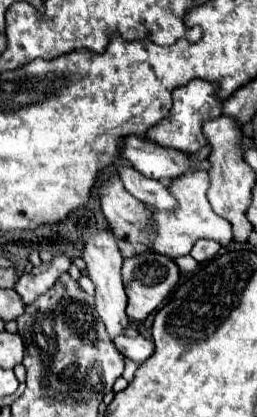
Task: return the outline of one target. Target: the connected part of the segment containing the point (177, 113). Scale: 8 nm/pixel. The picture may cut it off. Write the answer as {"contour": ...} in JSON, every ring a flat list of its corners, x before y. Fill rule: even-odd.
{"contour":[[191,80,185,86,179,86,173,90,173,108,169,112,169,116,159,122,159,126,153,126,147,130,147,138,159,146,165,148,175,148,181,152,197,152,201,150,207,142,203,138,201,132,201,124,203,118,215,118,215,114,223,112,223,100,217,96,219,86,213,82,205,82,205,80]]}

